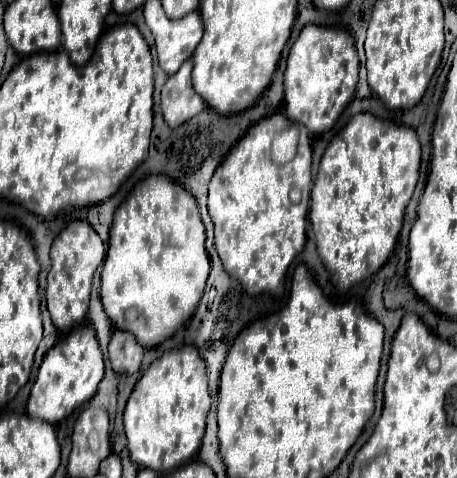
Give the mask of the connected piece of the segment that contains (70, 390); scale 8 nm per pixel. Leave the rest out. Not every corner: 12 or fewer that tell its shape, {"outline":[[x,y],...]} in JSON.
{"outline":[[75,326],[47,350],[27,414],[51,424],[95,396],[103,354]]}

